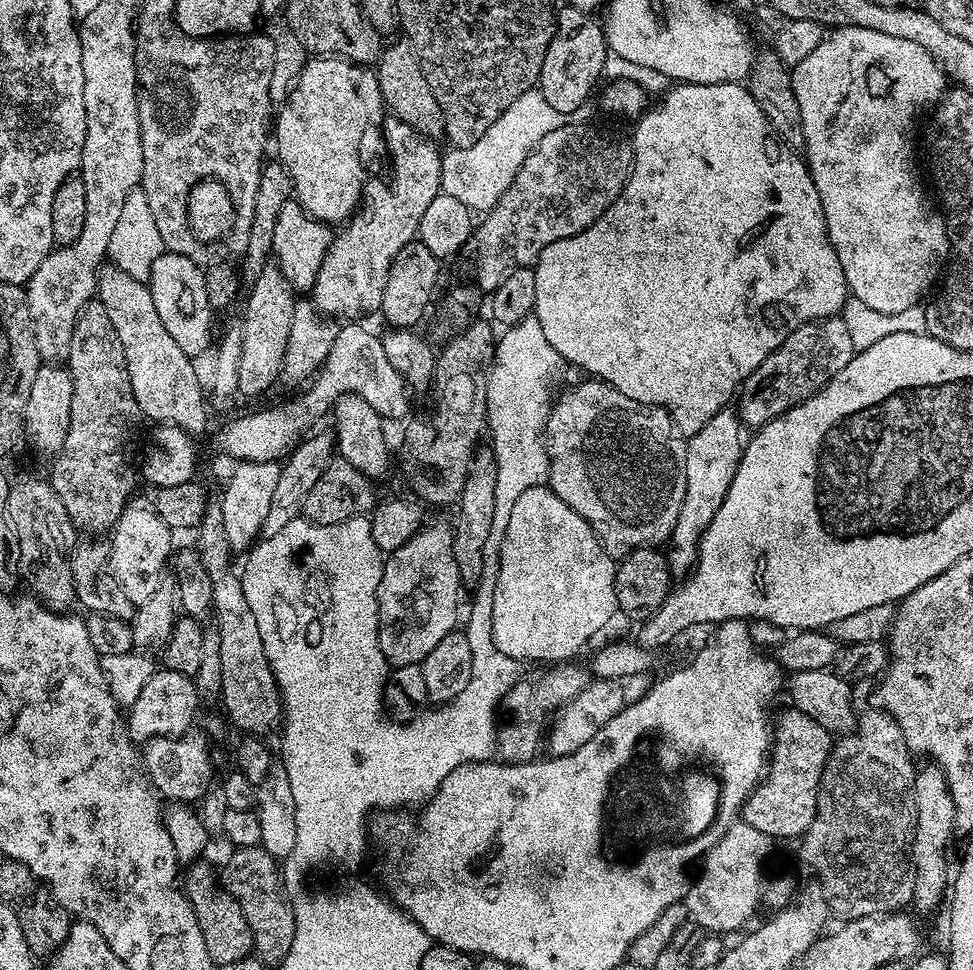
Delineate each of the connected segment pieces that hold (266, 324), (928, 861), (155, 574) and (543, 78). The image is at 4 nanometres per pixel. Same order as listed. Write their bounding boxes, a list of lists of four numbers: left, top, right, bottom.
[[238,266,296,396],[912,763,957,912],[109,502,173,605],[538,7,609,114]]

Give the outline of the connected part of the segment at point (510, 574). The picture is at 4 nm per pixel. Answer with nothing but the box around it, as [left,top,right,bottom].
[492,486,617,662]

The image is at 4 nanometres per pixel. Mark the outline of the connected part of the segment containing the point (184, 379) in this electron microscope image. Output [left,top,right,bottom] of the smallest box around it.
[97,264,206,436]

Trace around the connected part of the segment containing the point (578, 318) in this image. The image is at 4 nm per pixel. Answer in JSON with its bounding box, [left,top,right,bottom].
[534,83,850,438]

